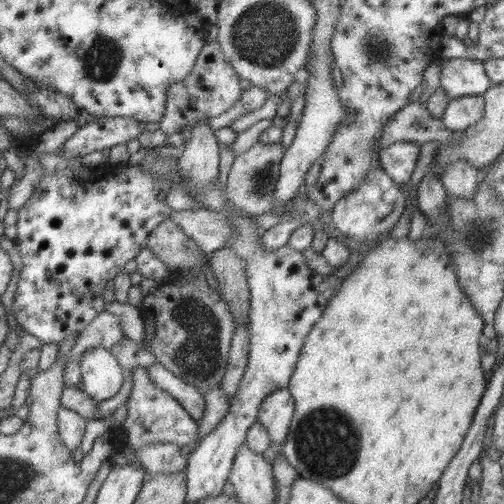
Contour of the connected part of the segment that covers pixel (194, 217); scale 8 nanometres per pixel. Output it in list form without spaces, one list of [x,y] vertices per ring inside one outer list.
[[[209,209],[171,211],[169,218],[179,225],[201,253],[210,254],[226,246],[234,234],[232,224],[223,215]]]

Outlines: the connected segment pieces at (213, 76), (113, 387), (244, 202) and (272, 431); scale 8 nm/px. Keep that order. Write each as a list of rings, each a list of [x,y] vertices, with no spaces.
[[[213,40],[201,48],[191,73],[185,79],[167,88],[164,111],[158,120],[158,129],[164,135],[171,135],[180,133],[183,128],[192,126],[202,118],[213,118],[225,112],[239,99],[241,91],[238,77],[231,66],[225,62],[216,40]]]
[[[89,347],[79,358],[80,388],[97,403],[115,396],[123,382],[124,370],[109,350]]]
[[[280,142],[275,144],[256,143],[243,155],[235,157],[228,172],[223,195],[235,206],[250,214],[261,215],[272,207],[275,181],[279,176],[279,163],[284,149]]]
[[[286,388],[277,389],[261,401],[256,420],[265,427],[270,441],[281,445],[285,441],[293,411],[291,393]]]

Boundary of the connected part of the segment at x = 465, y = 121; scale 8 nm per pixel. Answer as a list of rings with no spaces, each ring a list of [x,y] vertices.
[[[471,95],[449,99],[440,121],[445,128],[455,130],[467,130],[484,115],[484,96]]]

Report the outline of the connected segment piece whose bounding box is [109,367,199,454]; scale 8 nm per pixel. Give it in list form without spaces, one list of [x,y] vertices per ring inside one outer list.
[[[135,367],[130,370],[130,373],[132,388],[124,402],[125,410],[127,410],[125,419],[119,426],[120,431],[117,431],[117,428],[109,431],[112,442],[122,444],[121,448],[116,451],[136,454],[140,448],[148,444],[171,443],[179,447],[197,446],[196,442],[199,440],[196,438],[198,434],[196,434],[195,420],[183,410],[183,407],[172,396],[163,392],[149,380],[146,368]]]

